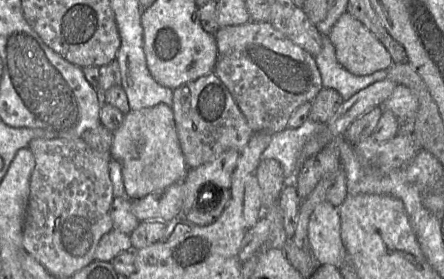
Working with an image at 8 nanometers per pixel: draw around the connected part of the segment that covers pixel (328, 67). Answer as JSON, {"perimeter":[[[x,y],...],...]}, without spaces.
{"perimeter":[[[324,37],[322,50],[314,59],[321,74],[323,88],[336,90],[344,100],[369,85],[387,78],[387,70],[376,71],[365,76],[348,72],[338,63],[334,46],[327,37]]]}

